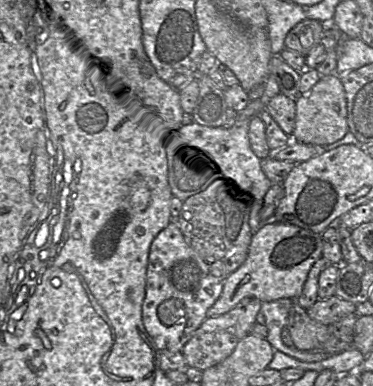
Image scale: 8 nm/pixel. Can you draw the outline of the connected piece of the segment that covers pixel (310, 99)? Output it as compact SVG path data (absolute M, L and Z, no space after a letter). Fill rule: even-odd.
M337 74L321 77L308 94L296 99L296 118L292 140L308 145L325 146L341 140L347 132L346 94Z

